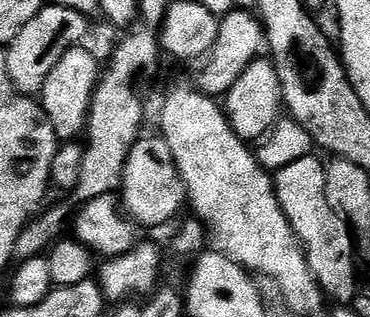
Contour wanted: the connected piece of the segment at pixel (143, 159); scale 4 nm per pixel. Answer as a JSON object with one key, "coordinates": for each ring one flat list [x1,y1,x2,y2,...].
{"coordinates":[[140,136,129,151,121,186,121,205,126,216,130,217,136,226,148,225,151,229,173,220,178,215,179,208,184,208,187,200,187,192,177,171,173,151,169,151,169,143,163,140,162,136,154,136]]}

